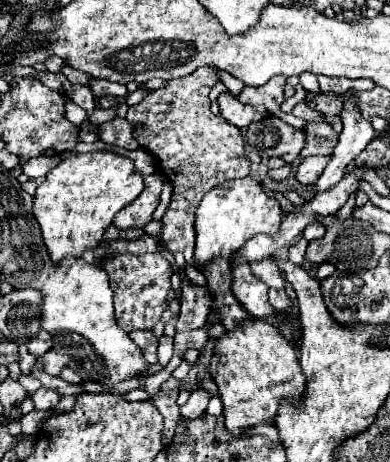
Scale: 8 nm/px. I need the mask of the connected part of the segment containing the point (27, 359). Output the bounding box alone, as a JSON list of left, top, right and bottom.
[19,347,37,375]

